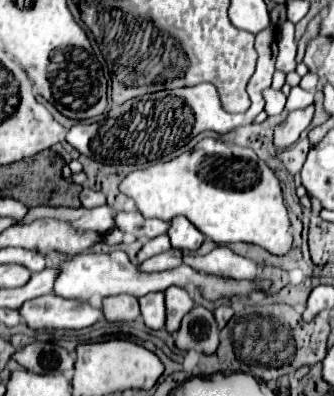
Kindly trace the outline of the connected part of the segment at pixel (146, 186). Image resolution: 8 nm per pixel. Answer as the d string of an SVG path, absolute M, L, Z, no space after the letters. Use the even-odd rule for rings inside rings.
M203 138L191 152L129 172L119 190L135 200L145 218L169 222L181 214L215 244L253 242L273 254L285 254L293 242L279 180L251 148Z

